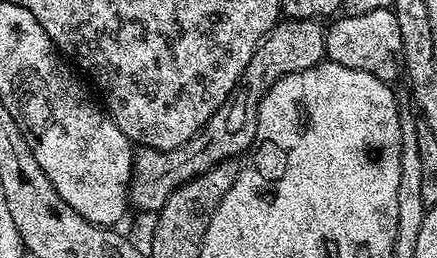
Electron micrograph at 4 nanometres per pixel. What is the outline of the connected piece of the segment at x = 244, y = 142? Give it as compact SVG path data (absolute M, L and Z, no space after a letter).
M318 19L314 20L288 20L275 25L275 29L255 49L253 58L249 58L249 66L243 71L243 77L235 85L235 91L231 97L222 104L209 118L209 122L204 126L192 140L187 140L181 146L173 150L157 150L156 148L140 147L134 153L131 161L131 187L129 189L129 200L143 212L158 213L159 209L165 206L169 194L177 190L185 182L189 182L195 176L200 176L208 172L210 168L215 168L219 164L234 161L234 156L242 157L250 153L257 134L257 105L263 99L264 92L273 87L282 76L288 76L294 72L301 71L302 68L314 68L316 64L324 59L327 51L327 37L325 28Z

